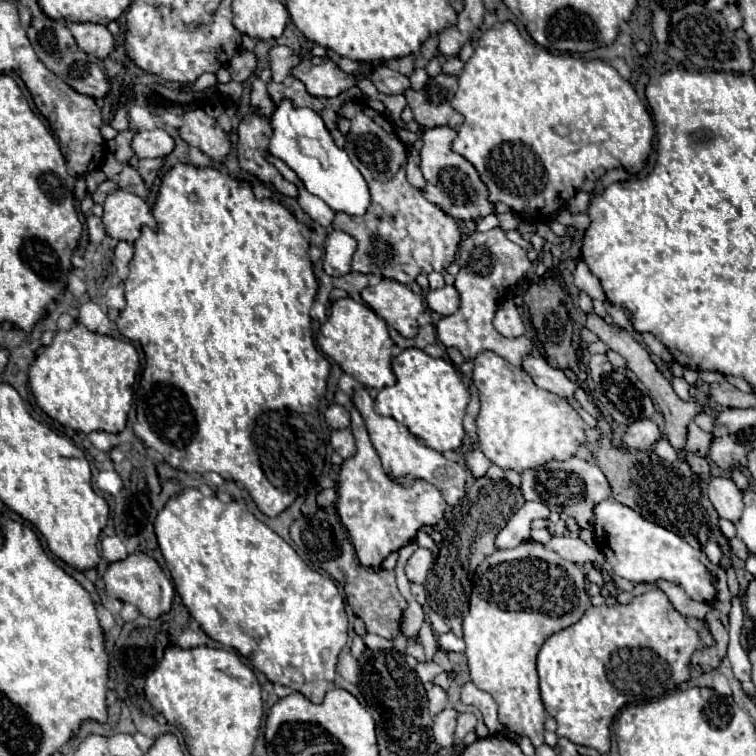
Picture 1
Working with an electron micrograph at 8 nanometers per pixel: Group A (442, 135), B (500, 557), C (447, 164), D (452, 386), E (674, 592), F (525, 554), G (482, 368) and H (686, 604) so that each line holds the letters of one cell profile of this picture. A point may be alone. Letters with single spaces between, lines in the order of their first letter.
A C
B F
D
E H
G

